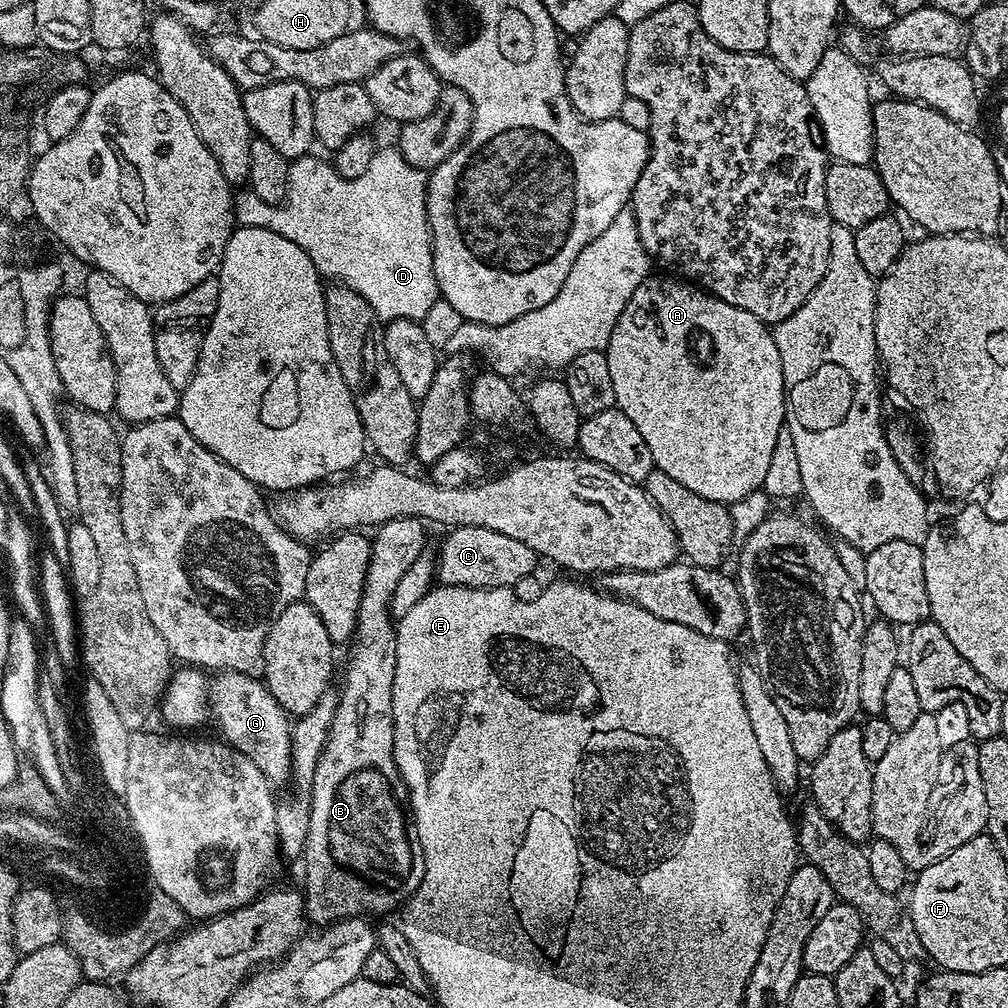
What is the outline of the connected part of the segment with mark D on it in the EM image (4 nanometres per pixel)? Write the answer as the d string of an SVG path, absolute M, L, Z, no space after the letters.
M382 147L376 150L370 158L369 165L365 167L364 172L352 179L344 179L335 172L331 163L316 164L315 155L295 157L288 166L288 195L284 197L282 203L277 206L262 202L262 198L258 198L258 194L254 194L250 190L237 191L234 196L234 220L237 225L247 226L249 228L269 228L274 234L284 236L290 242L294 242L302 250L306 250L306 254L314 262L317 272L324 278L335 278L337 281L343 282L349 288L353 288L358 295L368 304L373 313L377 317L384 316L385 319L395 319L397 316L406 316L416 318L424 312L426 307L432 301L437 299L438 289L436 286L436 277L430 274L430 237L427 231L422 228L422 176L420 180L421 169L417 165L409 164L404 158L403 151L392 148Z

